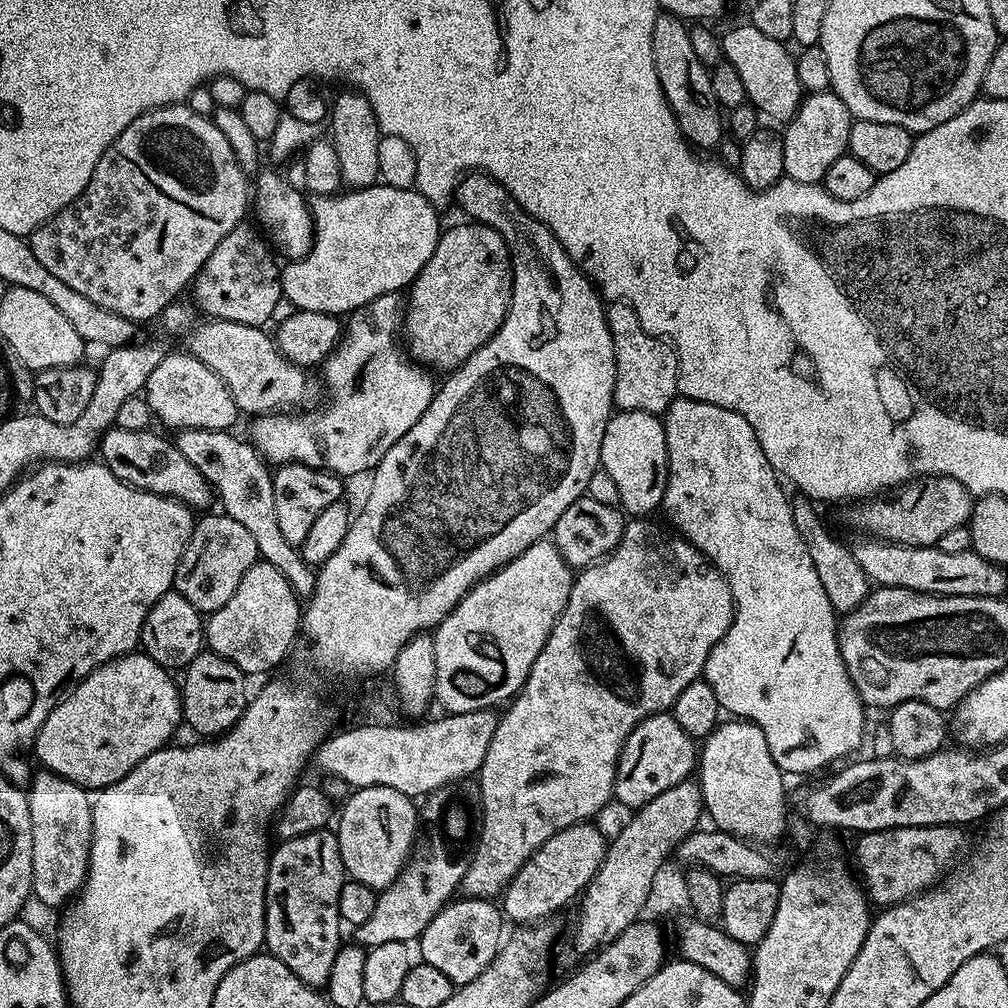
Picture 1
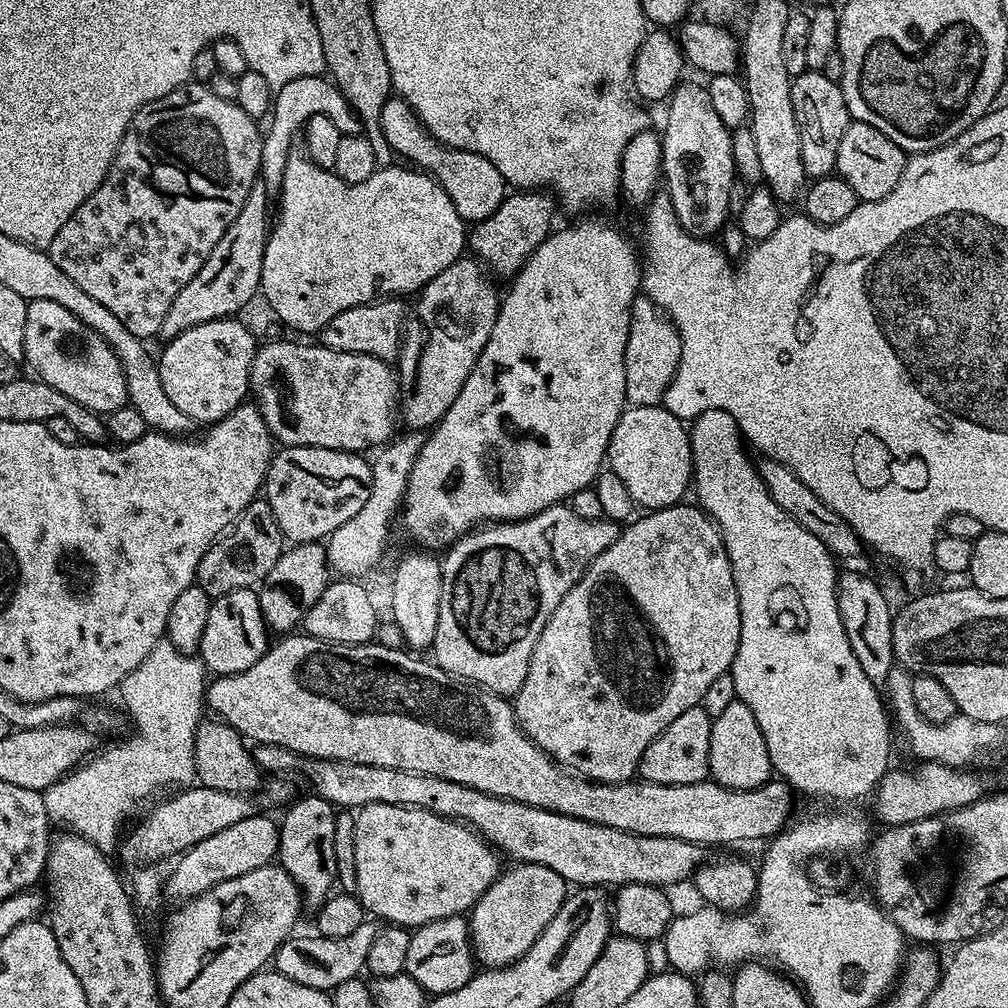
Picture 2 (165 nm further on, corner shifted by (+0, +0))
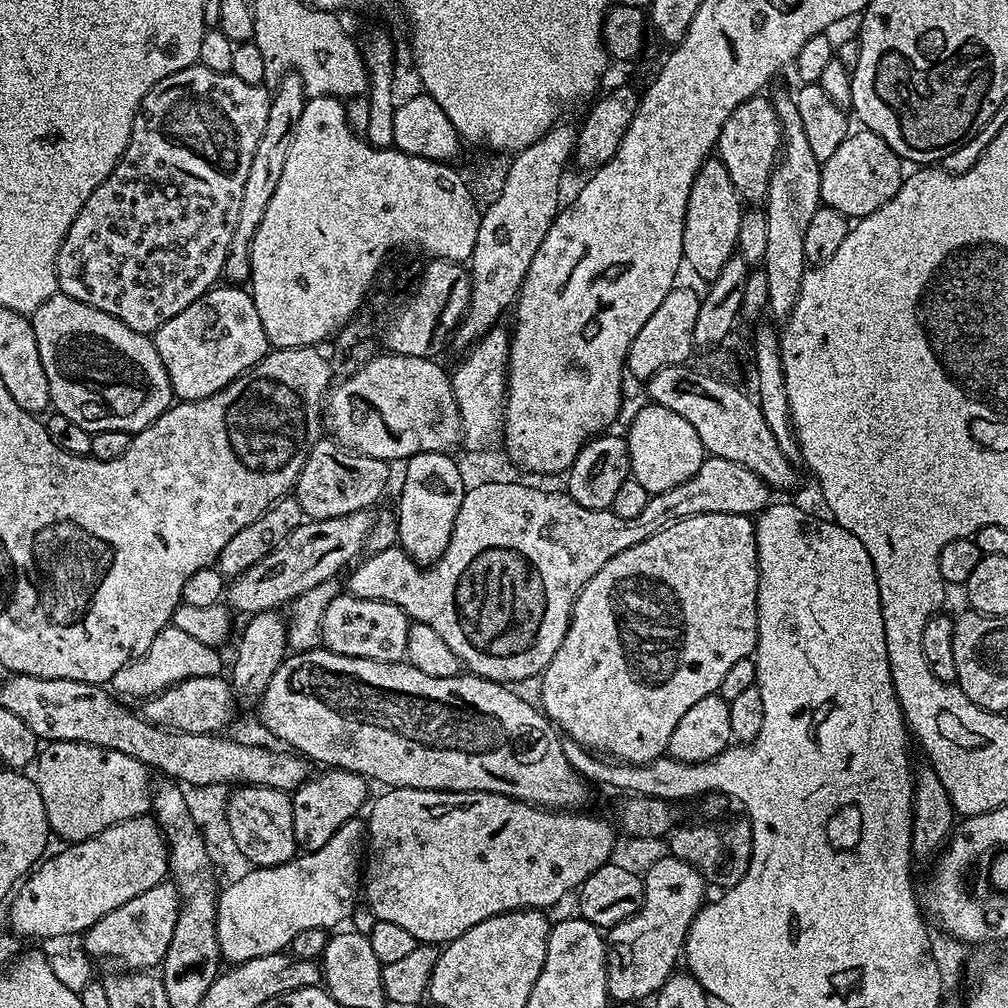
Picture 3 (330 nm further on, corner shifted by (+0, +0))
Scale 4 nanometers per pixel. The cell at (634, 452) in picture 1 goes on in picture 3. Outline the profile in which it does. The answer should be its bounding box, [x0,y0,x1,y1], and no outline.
[626,403,706,494]

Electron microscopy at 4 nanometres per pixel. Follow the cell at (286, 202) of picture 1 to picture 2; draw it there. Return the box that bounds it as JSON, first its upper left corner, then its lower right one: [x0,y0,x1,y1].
[260,74,362,197]

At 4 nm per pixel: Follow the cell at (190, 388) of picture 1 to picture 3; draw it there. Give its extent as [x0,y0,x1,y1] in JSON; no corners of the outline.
[154,286,270,401]

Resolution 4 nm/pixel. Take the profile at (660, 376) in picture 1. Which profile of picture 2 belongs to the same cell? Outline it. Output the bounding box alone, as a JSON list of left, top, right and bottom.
[625,295,682,406]

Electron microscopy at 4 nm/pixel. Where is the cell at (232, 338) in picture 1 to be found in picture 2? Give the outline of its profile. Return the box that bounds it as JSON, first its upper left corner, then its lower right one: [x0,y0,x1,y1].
[250,340,398,454]

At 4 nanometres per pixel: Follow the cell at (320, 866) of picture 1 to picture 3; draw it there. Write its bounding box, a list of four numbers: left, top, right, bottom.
[291,768,370,852]

